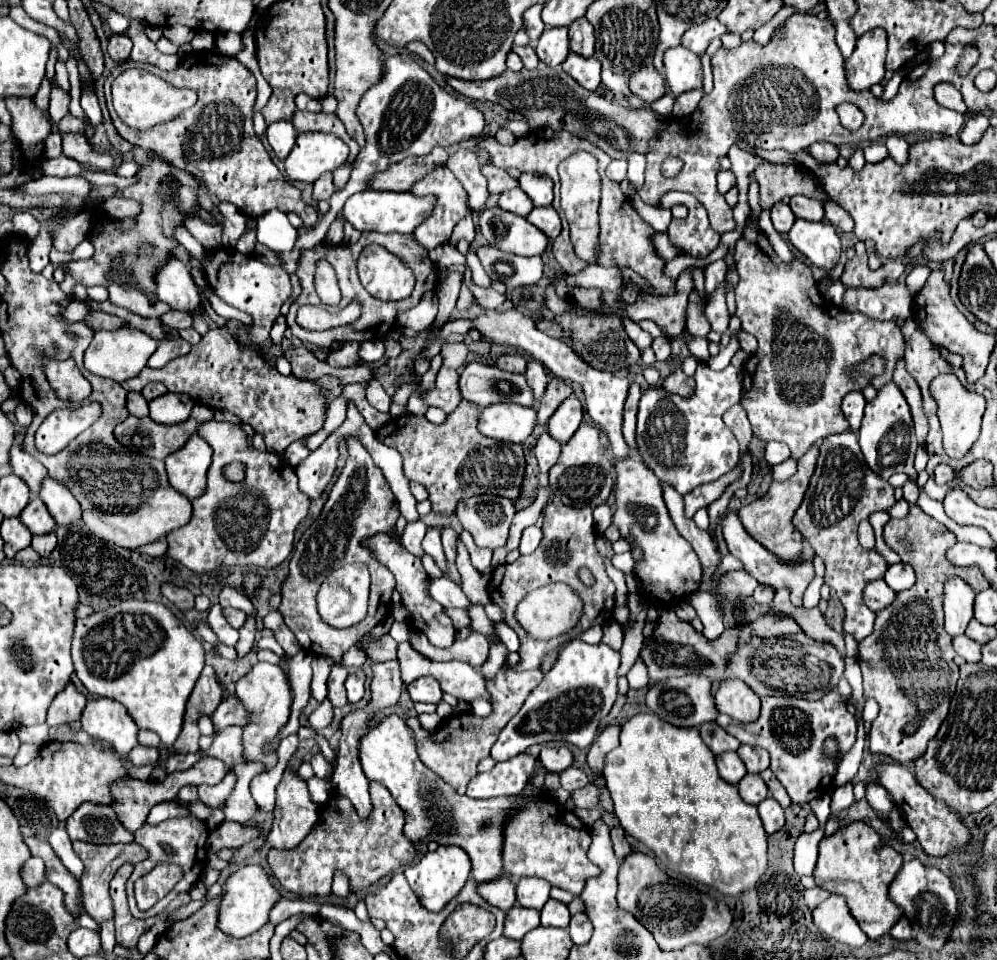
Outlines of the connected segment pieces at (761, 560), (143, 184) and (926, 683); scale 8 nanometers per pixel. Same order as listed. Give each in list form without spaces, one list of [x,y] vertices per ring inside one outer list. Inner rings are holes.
[[[727,516],[723,520],[723,538],[727,544],[728,550],[737,560],[743,562],[745,566],[745,572],[749,576],[753,576],[761,586],[769,586],[773,590],[779,590],[779,588],[789,588],[791,590],[791,602],[795,606],[801,606],[801,600],[803,600],[803,592],[805,588],[811,584],[811,580],[815,578],[815,570],[813,570],[813,560],[809,558],[799,558],[795,560],[795,564],[785,564],[781,562],[779,558],[775,558],[769,550],[761,548],[761,544],[757,540],[753,540],[753,536],[749,536],[749,532],[741,526],[741,522],[735,518],[735,516]]]
[[[157,156],[141,164],[135,178],[137,178],[135,184],[121,190],[123,198],[129,198],[141,204],[141,212],[133,216],[135,226],[129,230],[123,230],[117,226],[117,222],[121,222],[119,218],[97,212],[93,216],[93,228],[87,236],[87,240],[95,246],[95,254],[89,260],[65,262],[65,280],[59,284],[65,294],[71,294],[77,284],[83,284],[83,286],[97,286],[97,284],[109,286],[111,282],[121,284],[121,272],[125,272],[125,268],[133,268],[133,280],[141,284],[141,292],[149,298],[149,304],[155,306],[157,302],[155,276],[165,266],[165,260],[173,258],[173,248],[177,246],[177,240],[173,236],[175,228],[185,226],[185,220],[189,216],[201,218],[199,212],[195,210],[199,204],[199,198],[197,198],[199,182],[193,176],[189,176],[189,172]],[[117,256],[121,256],[119,264],[115,264]]]
[[[917,504],[909,508],[905,520],[887,522],[885,540],[903,562],[913,566],[917,582],[913,588],[899,592],[893,604],[875,614],[875,628],[871,636],[859,642],[857,660],[863,672],[865,698],[877,700],[881,708],[871,724],[869,750],[907,764],[925,752],[927,742],[939,730],[959,680],[959,666],[953,662],[955,650],[951,646],[951,636],[943,626],[943,582],[957,574],[967,580],[975,592],[981,592],[981,570],[977,564],[955,566],[947,560],[945,552],[957,544],[955,534],[925,514]]]

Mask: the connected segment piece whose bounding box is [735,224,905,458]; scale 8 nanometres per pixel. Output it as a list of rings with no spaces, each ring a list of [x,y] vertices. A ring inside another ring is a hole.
[[[747,224],[735,250],[739,272],[735,314],[741,318],[741,328],[759,342],[757,352],[743,368],[745,392],[741,392],[741,404],[747,410],[753,432],[761,440],[785,442],[791,448],[791,456],[801,458],[817,440],[849,430],[849,422],[841,412],[845,394],[863,390],[867,384],[879,390],[885,382],[891,382],[897,360],[905,352],[905,338],[895,322],[873,320],[859,312],[845,312],[833,302],[829,304],[819,294],[819,286],[807,264],[799,258],[783,262],[771,246],[763,248],[761,240],[767,240],[761,228]],[[883,330],[889,330],[887,354],[883,354]],[[871,354],[887,358],[885,374],[857,380],[845,376],[847,366],[855,366]]]

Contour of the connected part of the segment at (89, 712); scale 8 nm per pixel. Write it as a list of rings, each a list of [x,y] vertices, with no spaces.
[[[109,698],[87,702],[81,716],[83,730],[93,738],[107,740],[121,756],[127,756],[137,746],[137,724],[127,708]]]

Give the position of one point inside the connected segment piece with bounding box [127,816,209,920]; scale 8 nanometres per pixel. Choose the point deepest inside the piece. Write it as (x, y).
(186, 837)

